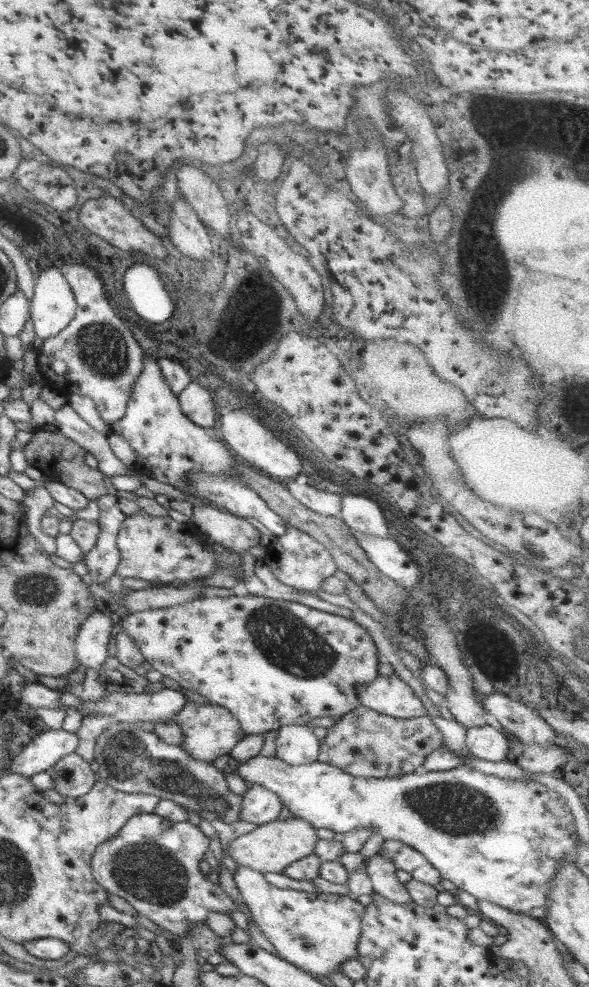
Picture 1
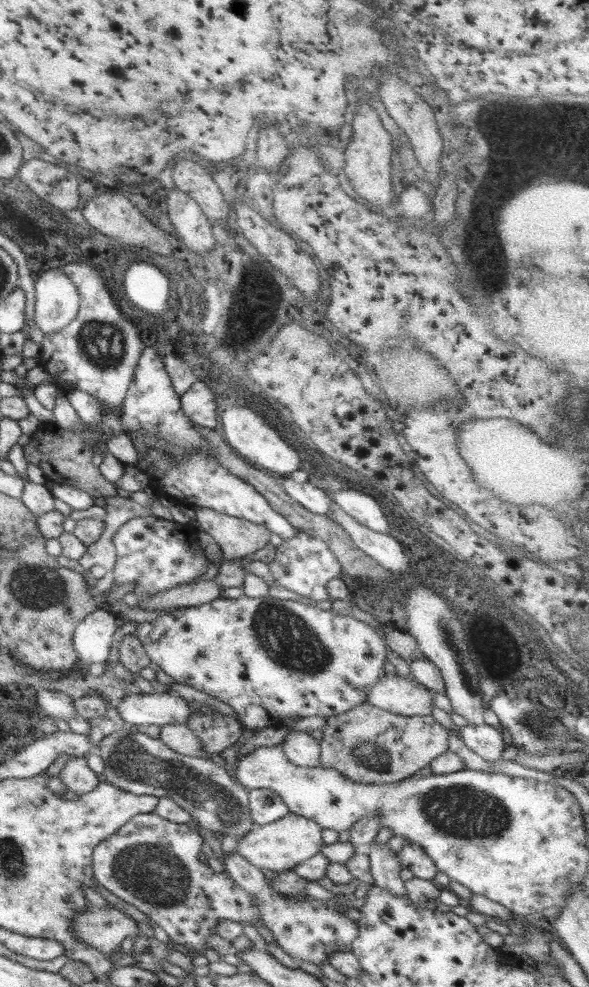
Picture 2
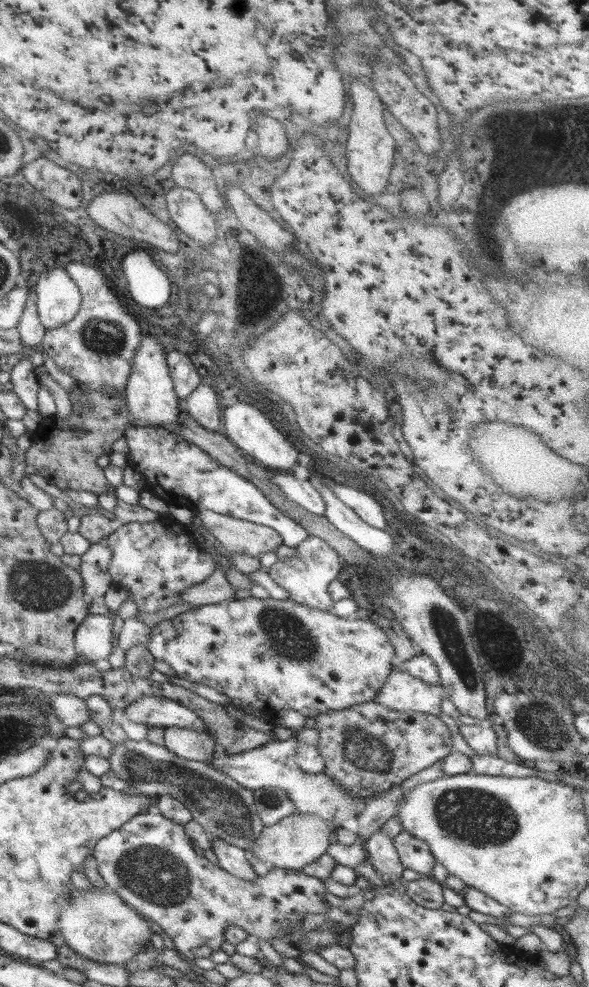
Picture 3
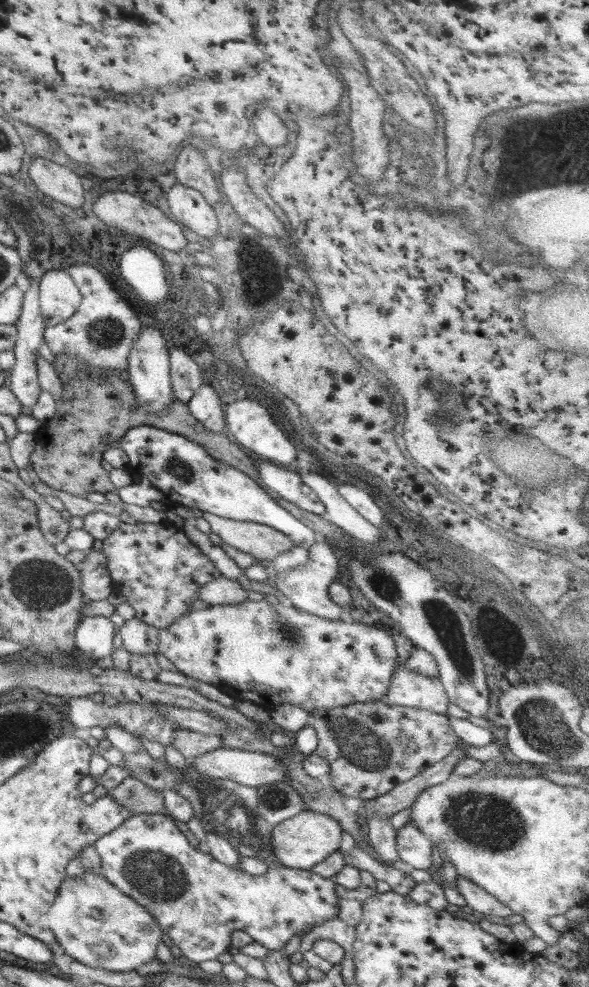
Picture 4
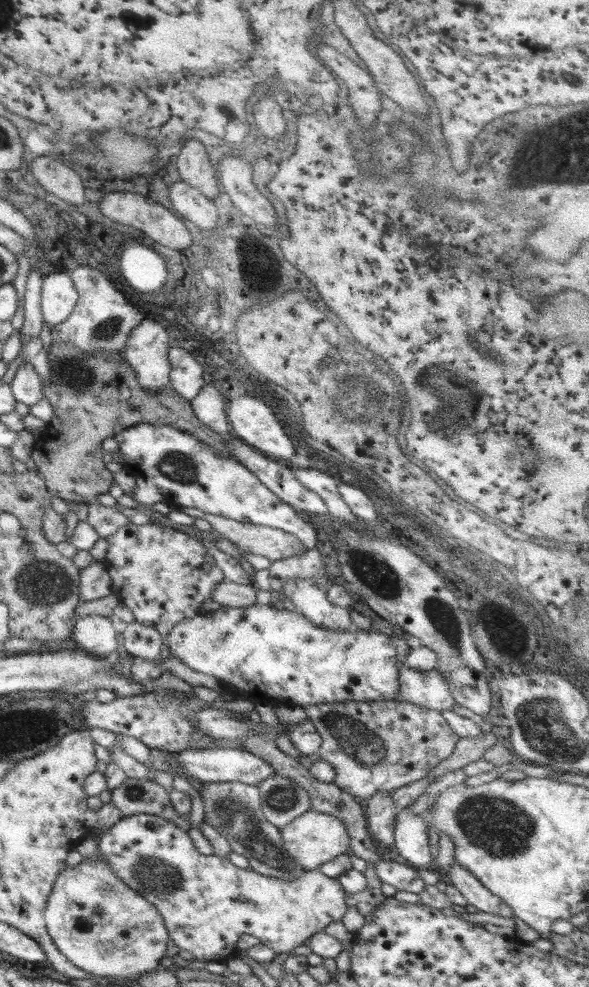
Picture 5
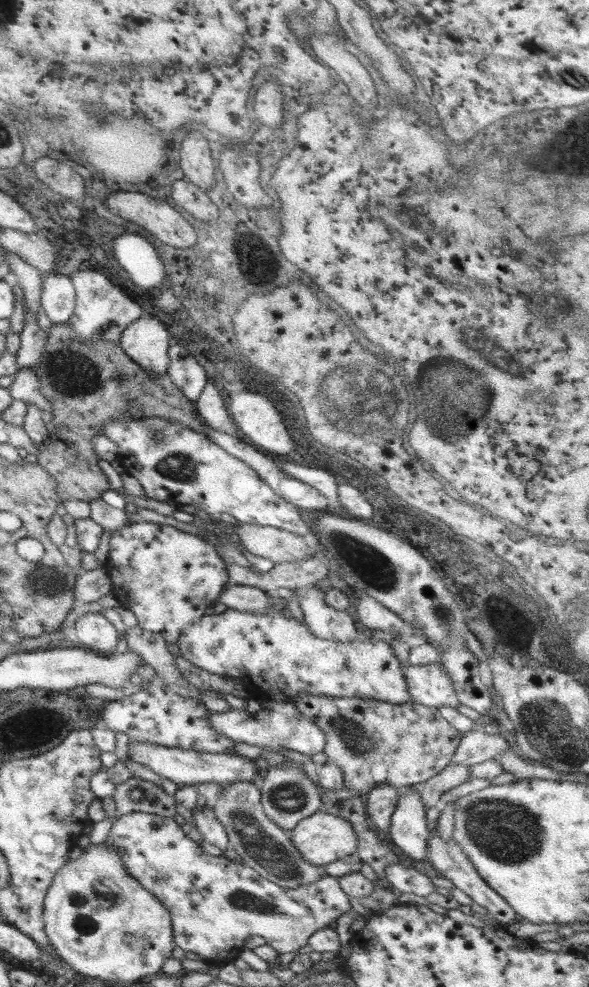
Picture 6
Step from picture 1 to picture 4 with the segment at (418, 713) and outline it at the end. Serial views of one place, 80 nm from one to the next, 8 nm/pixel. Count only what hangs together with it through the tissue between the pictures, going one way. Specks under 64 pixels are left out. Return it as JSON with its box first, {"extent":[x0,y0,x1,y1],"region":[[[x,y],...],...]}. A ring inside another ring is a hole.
{"extent":[378,663,448,714],"region":[[[400,663],[393,671],[388,692],[378,700],[384,704],[407,706],[431,710],[436,714],[447,714],[448,695],[441,680],[410,671]]]}

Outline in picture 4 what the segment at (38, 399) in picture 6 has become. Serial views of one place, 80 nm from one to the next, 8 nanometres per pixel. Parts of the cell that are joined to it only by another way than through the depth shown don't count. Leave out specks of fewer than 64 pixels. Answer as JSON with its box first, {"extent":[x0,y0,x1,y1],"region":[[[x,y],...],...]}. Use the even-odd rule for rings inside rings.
{"extent":[10,283,45,408],"region":[[[33,283],[23,296],[21,315],[15,322],[17,328],[16,346],[13,348],[15,352],[15,360],[13,368],[11,369],[10,390],[14,396],[24,406],[31,408],[36,404],[38,394],[41,392],[41,386],[37,377],[37,364],[35,363],[36,355],[42,342],[44,335],[45,324],[40,308],[39,301],[39,283]]]}

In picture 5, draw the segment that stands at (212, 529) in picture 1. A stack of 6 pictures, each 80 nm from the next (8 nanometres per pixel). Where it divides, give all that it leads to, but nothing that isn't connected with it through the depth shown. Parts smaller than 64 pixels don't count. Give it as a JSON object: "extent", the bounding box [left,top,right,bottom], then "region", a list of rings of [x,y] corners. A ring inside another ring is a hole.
{"extent":[204,513,307,561],"region":[[[207,513],[204,520],[208,521],[213,530],[220,533],[239,550],[242,549],[244,553],[266,556],[270,561],[296,556],[307,549],[292,534],[270,526],[237,522]]]}

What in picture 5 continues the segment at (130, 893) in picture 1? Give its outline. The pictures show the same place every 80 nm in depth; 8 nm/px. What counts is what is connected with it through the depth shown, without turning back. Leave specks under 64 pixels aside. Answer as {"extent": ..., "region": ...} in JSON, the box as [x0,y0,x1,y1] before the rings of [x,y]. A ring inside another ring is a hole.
{"extent":[97,813,347,966],"region":[[[144,813],[125,815],[100,834],[97,847],[107,858],[113,873],[160,911],[172,942],[181,950],[192,952],[197,958],[197,966],[204,965],[205,960],[226,962],[232,958],[241,934],[255,936],[276,954],[290,953],[329,924],[340,922],[347,911],[345,891],[335,878],[319,870],[303,870],[301,876],[284,880],[238,868],[227,858],[201,854],[187,832],[161,816]]]}

